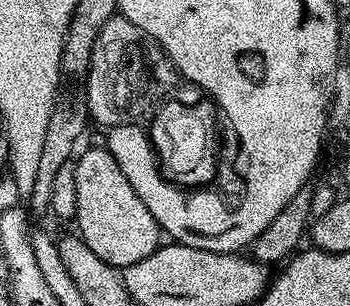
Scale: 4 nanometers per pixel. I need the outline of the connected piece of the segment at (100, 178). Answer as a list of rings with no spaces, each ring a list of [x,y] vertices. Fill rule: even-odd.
[[[104,146],[90,148],[82,157],[79,155],[73,161],[74,173],[76,174],[76,214],[74,220],[78,228],[77,235],[82,237],[83,242],[104,262],[108,262],[114,268],[125,270],[131,268],[136,262],[144,262],[148,254],[155,252],[160,247],[160,229],[156,218],[152,218],[152,213],[148,211],[148,206],[140,202],[136,190],[132,190],[128,178],[124,178],[124,173],[120,171],[120,166],[116,163],[116,158]]]

